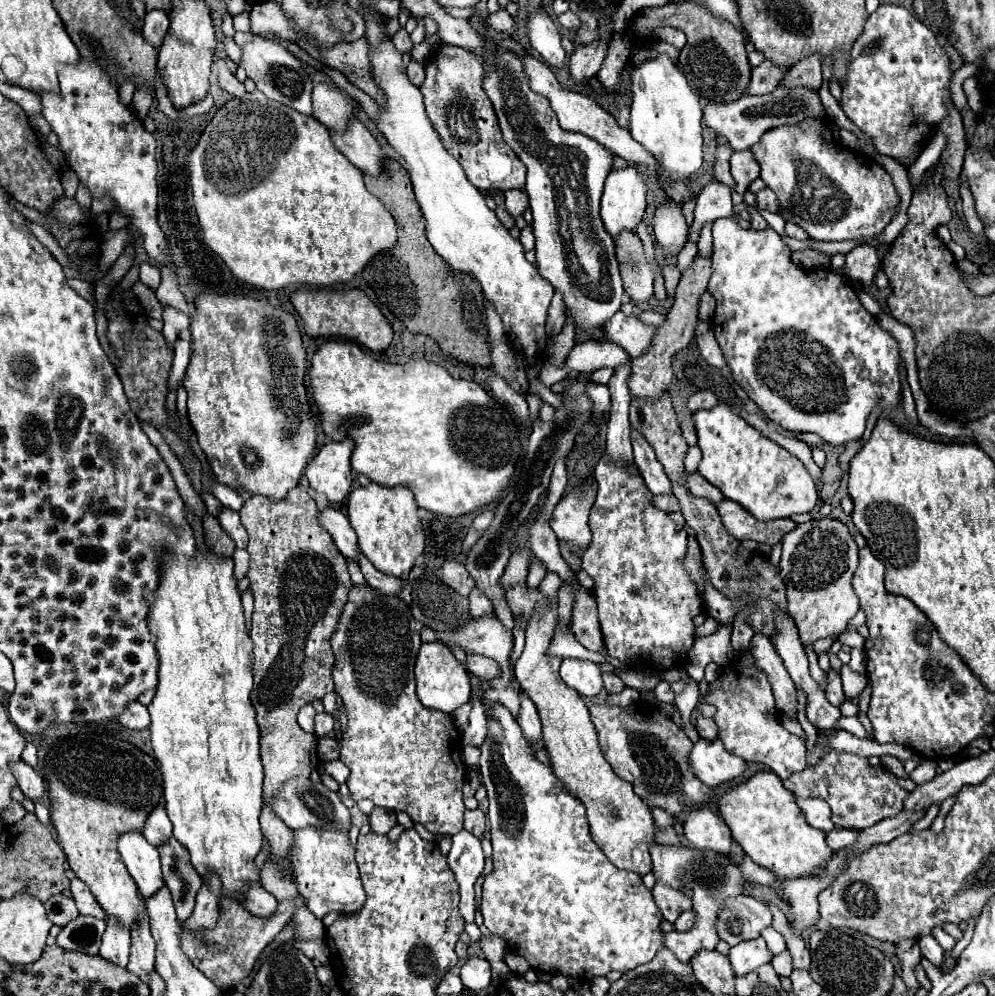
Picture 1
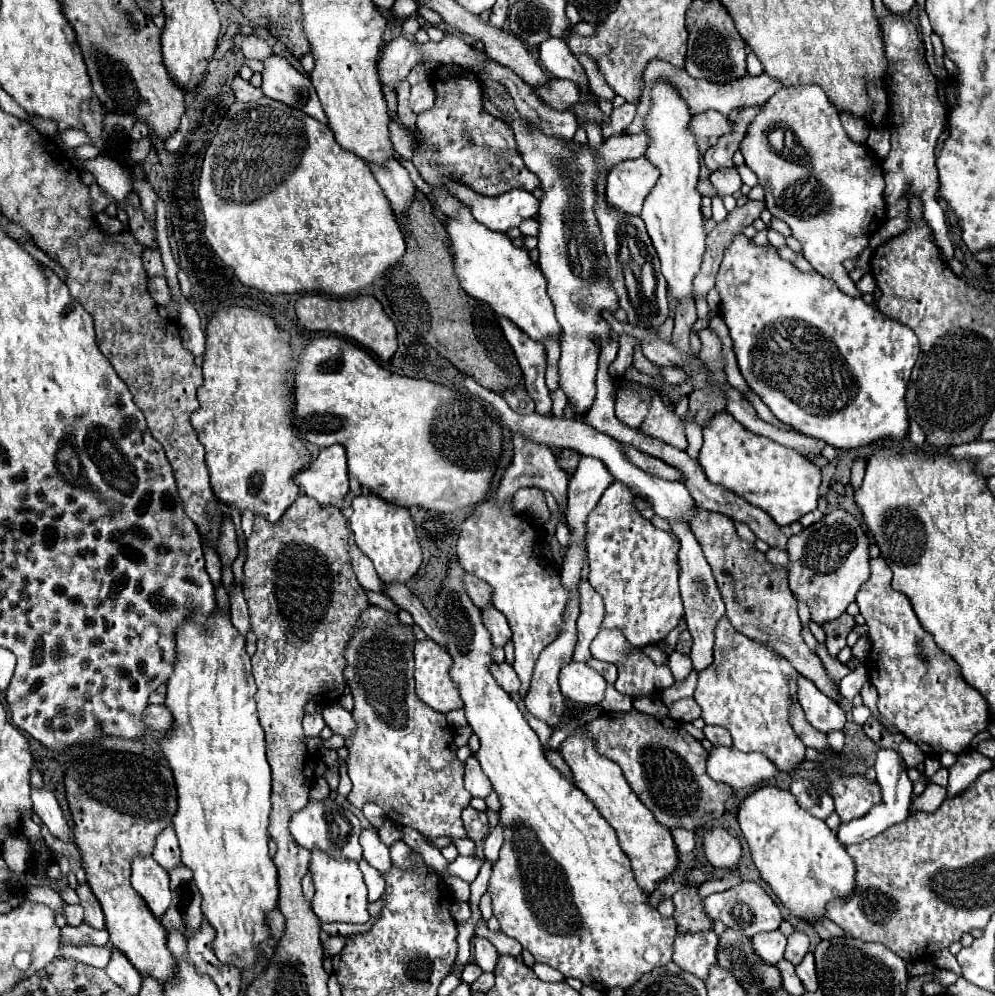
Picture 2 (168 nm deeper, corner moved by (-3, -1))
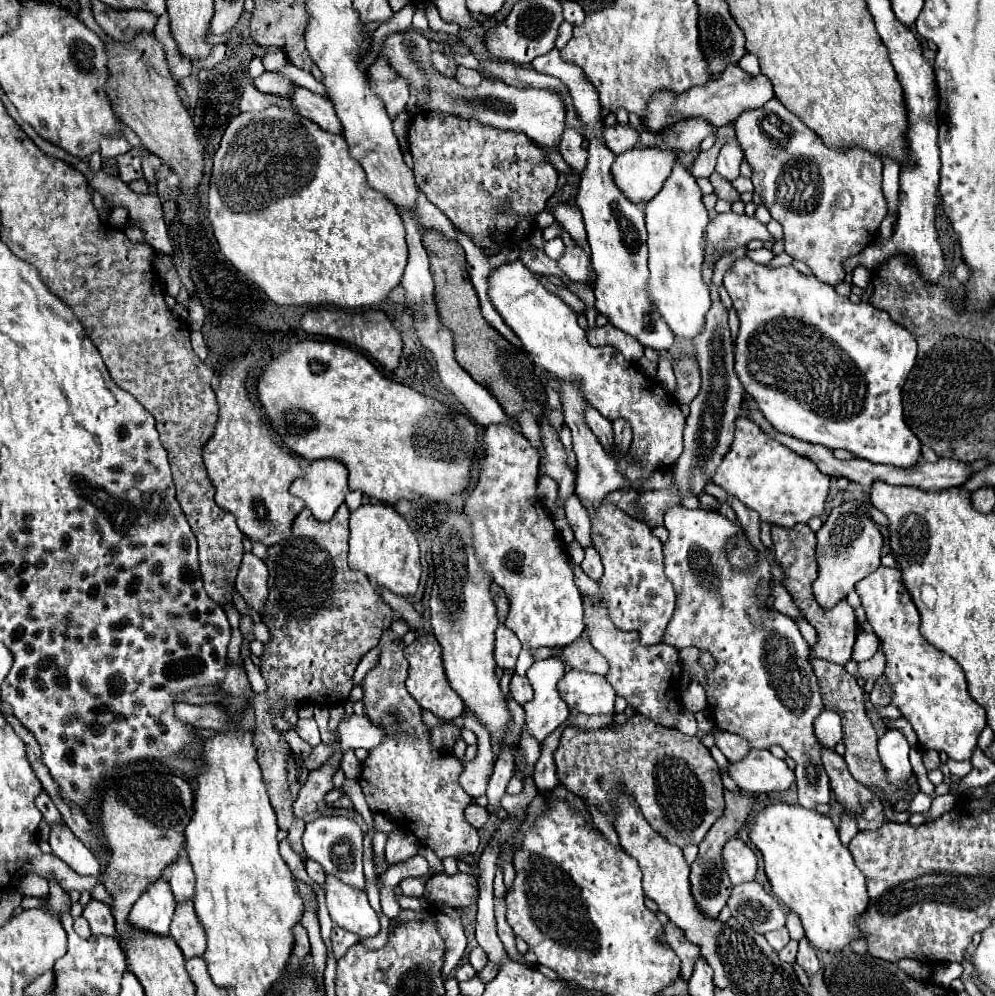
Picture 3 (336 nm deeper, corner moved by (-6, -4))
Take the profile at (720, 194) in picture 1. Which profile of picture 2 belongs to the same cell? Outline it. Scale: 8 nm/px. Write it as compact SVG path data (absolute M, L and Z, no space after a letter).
M723 168L723 170L717 170L711 174L711 184L713 188L717 190L717 196L719 198L725 198L725 196L731 196L733 192L737 192L741 188L741 178L737 174L735 168Z

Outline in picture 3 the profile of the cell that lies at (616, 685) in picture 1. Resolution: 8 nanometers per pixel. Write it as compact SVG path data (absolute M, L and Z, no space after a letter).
M578 637L574 643L566 645L560 649L560 659L570 667L578 671L588 671L588 673L598 673L606 675L608 673L608 663L598 651L594 651L590 641L584 641Z

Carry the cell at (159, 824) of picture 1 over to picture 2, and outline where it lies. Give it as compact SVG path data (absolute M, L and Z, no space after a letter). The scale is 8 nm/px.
M165 828L157 840L155 840L155 848L153 848L153 858L165 868L165 870L173 870L175 866L181 864L181 852L179 852L179 842L175 836L173 828Z

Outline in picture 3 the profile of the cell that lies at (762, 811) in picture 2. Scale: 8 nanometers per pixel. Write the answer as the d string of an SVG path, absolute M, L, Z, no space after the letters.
M772 803L750 823L750 839L764 857L764 871L774 895L798 913L804 935L816 949L838 953L854 939L864 939L856 925L870 901L864 875L840 843L830 817L800 805Z

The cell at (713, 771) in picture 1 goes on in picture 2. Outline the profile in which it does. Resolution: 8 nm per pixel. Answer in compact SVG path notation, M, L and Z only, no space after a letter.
M713 746L707 758L707 774L715 782L729 784L733 790L769 780L779 770L759 752L739 752L729 746Z

